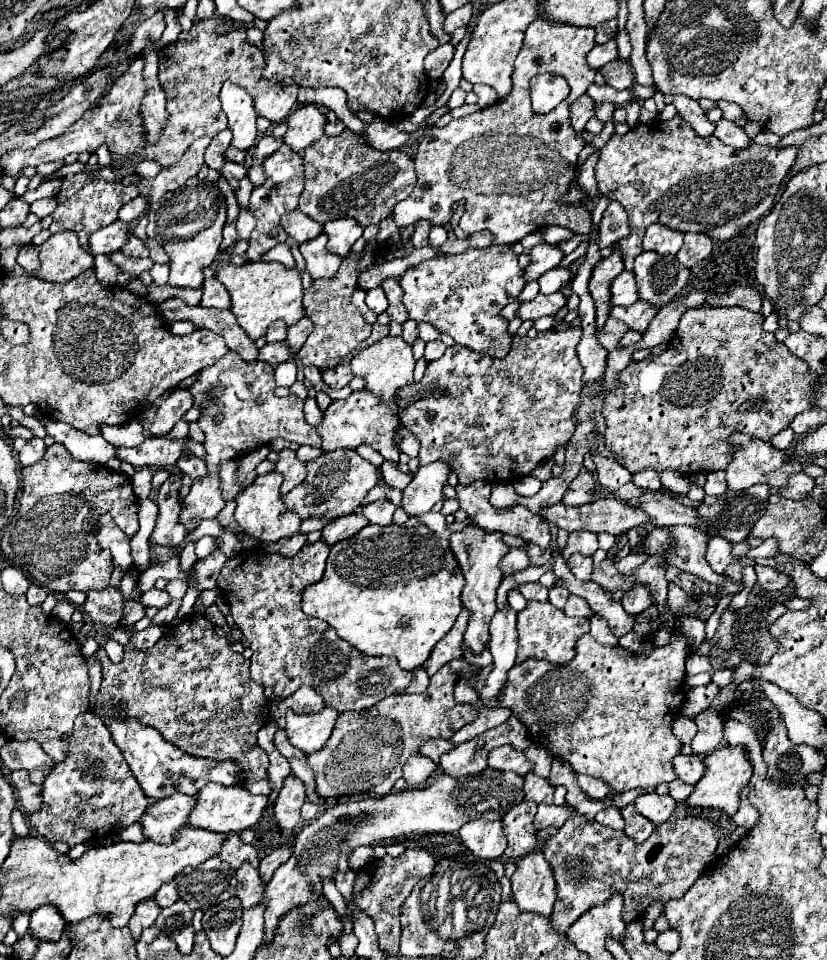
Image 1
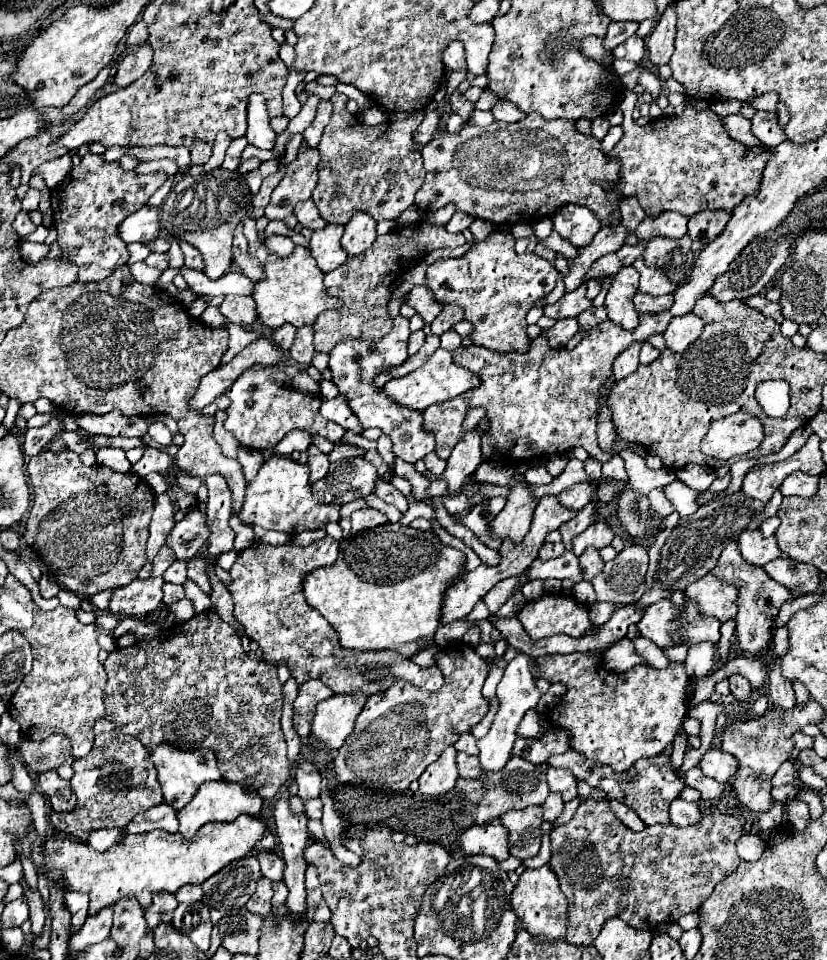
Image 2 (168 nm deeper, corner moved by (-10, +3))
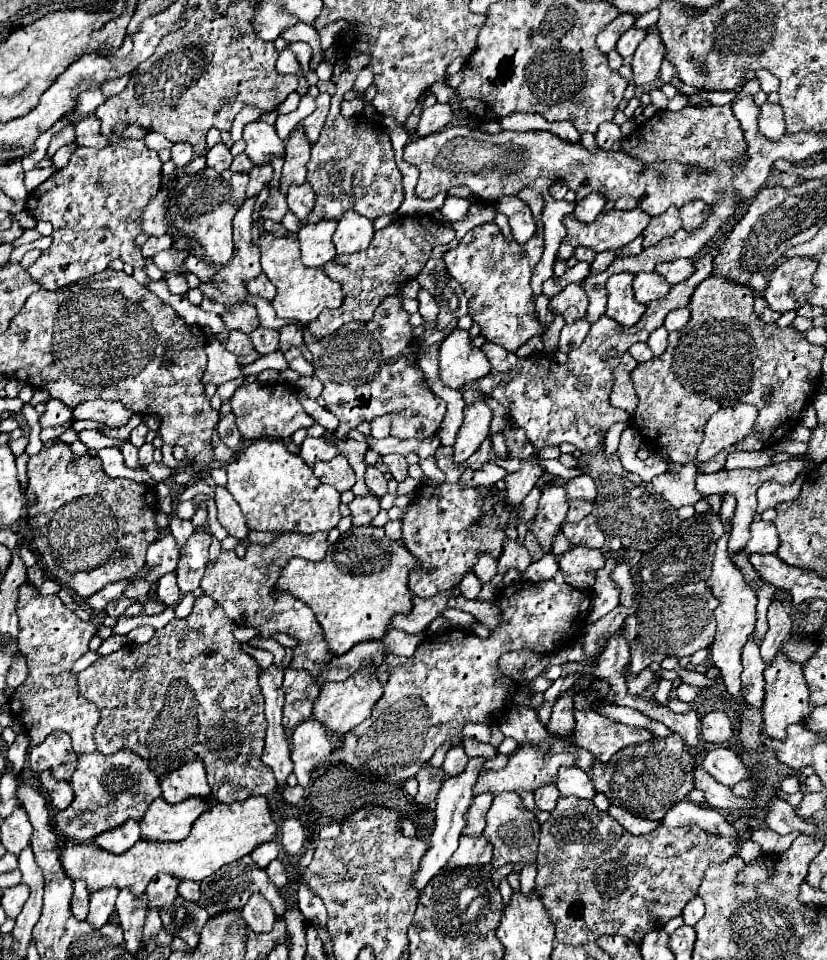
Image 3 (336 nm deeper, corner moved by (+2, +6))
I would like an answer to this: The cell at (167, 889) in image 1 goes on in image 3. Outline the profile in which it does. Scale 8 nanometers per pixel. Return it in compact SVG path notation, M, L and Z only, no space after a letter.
M183 881L181 885L179 885L179 895L181 897L185 897L185 899L189 899L189 901L199 901L199 897L201 897L201 891L199 891L199 883L195 883L195 881Z

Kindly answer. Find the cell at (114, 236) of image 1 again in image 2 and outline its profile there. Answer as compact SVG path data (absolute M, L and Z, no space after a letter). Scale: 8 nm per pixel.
M143 206L129 218L125 218L119 226L119 238L123 242L149 242L151 238L159 236L159 210Z

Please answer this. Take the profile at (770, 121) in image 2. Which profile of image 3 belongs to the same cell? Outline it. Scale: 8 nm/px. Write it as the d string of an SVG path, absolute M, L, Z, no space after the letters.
M765 103L761 105L761 115L759 115L759 131L775 141L785 135L785 121L783 121L783 109L777 103Z

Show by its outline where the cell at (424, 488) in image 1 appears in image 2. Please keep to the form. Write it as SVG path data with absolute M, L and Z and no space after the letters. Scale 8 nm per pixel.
M467 432L463 440L453 448L451 456L447 458L447 468L441 474L441 480L447 482L447 494L455 494L461 490L465 478L477 470L481 464L481 444L479 434Z

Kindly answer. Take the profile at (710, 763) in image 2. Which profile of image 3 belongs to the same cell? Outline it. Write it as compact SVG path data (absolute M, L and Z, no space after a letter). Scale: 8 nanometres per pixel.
M715 747L703 757L705 771L719 783L733 787L743 779L751 777L749 767L727 747Z

